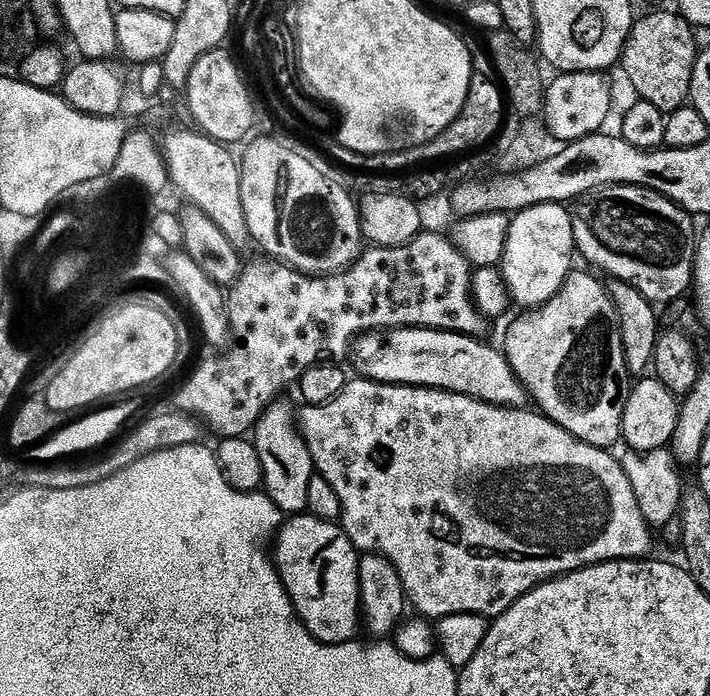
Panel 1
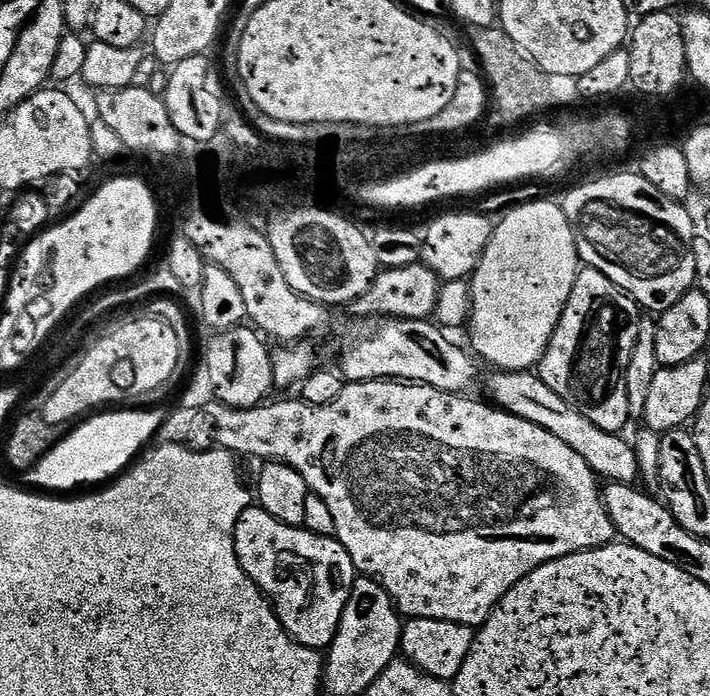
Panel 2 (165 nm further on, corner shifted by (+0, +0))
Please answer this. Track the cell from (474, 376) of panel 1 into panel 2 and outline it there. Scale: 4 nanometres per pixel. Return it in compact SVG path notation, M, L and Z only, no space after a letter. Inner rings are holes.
M507 370L493 371L492 381L488 388L492 391L491 399L503 411L510 412L514 416L521 416L526 422L537 424L538 427L546 429L550 434L554 434L566 446L570 446L584 461L589 469L599 477L605 476L605 481L617 484L635 485L636 471L640 464L636 461L636 452L623 439L623 435L614 432L603 432L594 422L586 419L581 412L575 412L564 399L546 382L541 380L539 375L531 371L510 372Z

